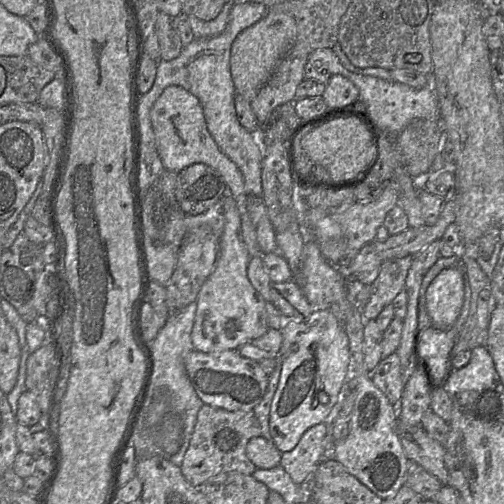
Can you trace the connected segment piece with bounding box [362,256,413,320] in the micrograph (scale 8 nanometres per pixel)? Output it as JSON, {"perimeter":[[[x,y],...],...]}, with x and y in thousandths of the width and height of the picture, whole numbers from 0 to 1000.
{"perimeter":[[[806,508],[758,520],[750,550],[736,563],[736,587],[718,611],[718,627],[724,635],[742,635],[802,573],[817,516],[819,508]]]}

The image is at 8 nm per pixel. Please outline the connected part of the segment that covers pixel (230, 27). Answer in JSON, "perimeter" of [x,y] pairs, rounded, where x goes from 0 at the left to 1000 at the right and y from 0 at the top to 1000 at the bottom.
{"perimeter":[[[464,4],[460,10],[452,46],[446,60],[433,71],[419,75],[385,75],[385,79],[365,91],[357,109],[337,121],[313,121],[310,155],[302,175],[288,187],[282,187],[276,204],[274,232],[280,264],[280,288],[278,288],[278,339],[276,339],[276,371],[280,387],[286,389],[302,365],[323,345],[327,339],[317,308],[312,294],[310,272],[304,260],[298,222],[313,192],[319,188],[323,179],[337,169],[353,169],[369,177],[373,183],[383,187],[397,200],[407,238],[411,244],[413,258],[423,272],[425,280],[437,294],[437,298],[460,317],[474,337],[478,339],[484,355],[484,375],[490,387],[520,389],[520,315],[522,315],[522,294],[512,278],[506,264],[498,264],[488,258],[472,240],[466,222],[464,192],[468,188],[468,177],[460,161],[456,143],[456,107],[458,93],[472,71],[488,56],[512,44],[520,38],[532,22],[532,16],[516,6],[506,4]]]}

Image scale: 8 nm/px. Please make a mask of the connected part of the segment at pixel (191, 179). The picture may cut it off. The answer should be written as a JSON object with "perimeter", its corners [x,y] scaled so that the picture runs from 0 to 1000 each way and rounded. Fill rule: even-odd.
{"perimeter":[[[387,323],[351,345],[347,391],[369,427],[393,427],[423,409],[446,375],[448,367],[431,337]]]}

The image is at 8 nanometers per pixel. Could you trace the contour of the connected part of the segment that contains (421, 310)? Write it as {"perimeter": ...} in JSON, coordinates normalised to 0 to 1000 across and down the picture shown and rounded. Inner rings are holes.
{"perimeter":[[[911,496],[909,506],[901,506],[897,510],[871,510],[841,544],[829,587],[827,645],[831,649],[827,647],[827,653],[831,657],[859,649],[857,637],[845,613],[843,585],[851,563],[879,534],[893,530],[917,532],[921,556],[921,597],[913,625],[901,643],[901,649],[907,649],[907,669],[895,694],[895,710],[903,708],[917,696],[937,694],[946,687],[964,687],[972,631],[986,605],[976,585],[972,552],[968,552],[966,546],[956,538],[937,506],[919,504],[923,504],[923,498]]]}

